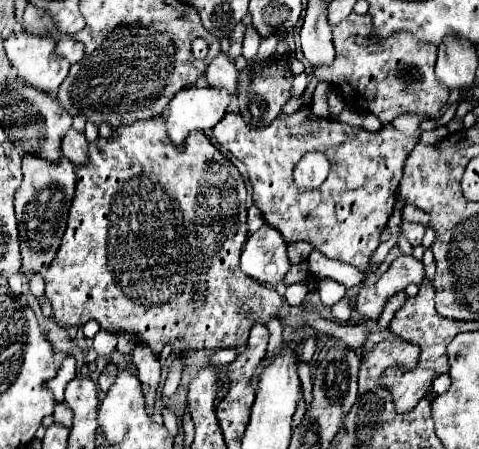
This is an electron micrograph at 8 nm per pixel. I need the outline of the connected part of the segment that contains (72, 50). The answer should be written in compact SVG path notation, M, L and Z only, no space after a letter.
M65 38L57 42L57 50L59 54L63 54L63 58L67 58L71 64L79 62L83 58L83 44L75 38Z

